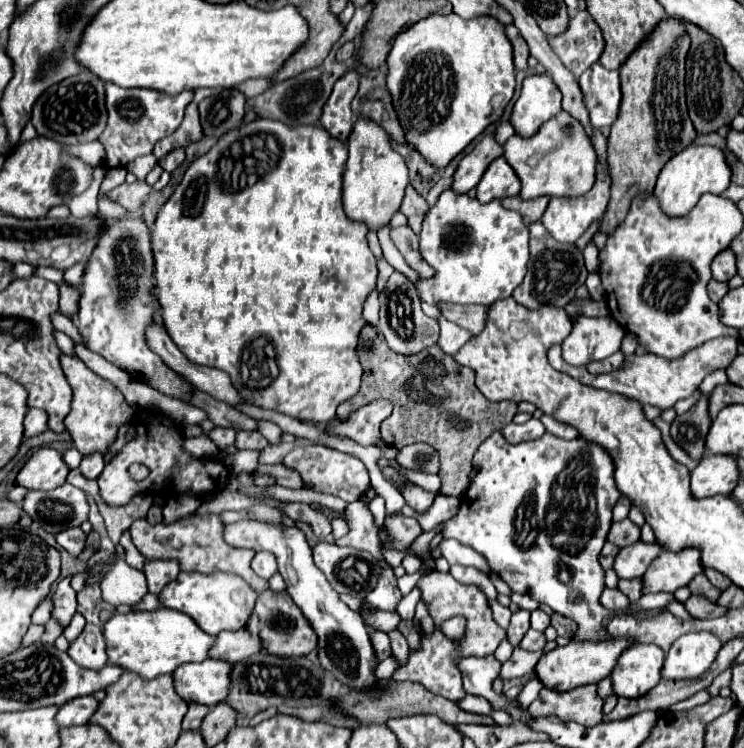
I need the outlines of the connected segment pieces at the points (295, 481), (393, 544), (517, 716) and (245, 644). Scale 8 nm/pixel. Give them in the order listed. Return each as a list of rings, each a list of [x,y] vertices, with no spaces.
[[[282,462],[280,464],[260,464],[256,468],[260,474],[270,474],[274,476],[274,480],[280,484],[280,486],[288,486],[288,488],[302,488],[303,481],[299,473],[292,468],[286,468]]]
[[[402,512],[386,516],[384,530],[386,530],[384,546],[394,550],[406,550],[410,542],[422,534],[420,524],[414,518],[406,518]]]
[[[494,656],[460,660],[460,670],[464,676],[464,688],[468,694],[484,696],[486,700],[490,700],[490,704],[494,704],[494,708],[506,710],[508,714],[512,714],[514,720],[520,720],[526,724],[530,714],[518,712],[518,708],[514,708],[512,700],[508,700],[502,694],[496,694],[492,690],[492,682],[494,682],[494,678],[500,676],[500,668],[502,668],[502,662],[498,662]]]
[[[242,628],[238,632],[220,632],[216,636],[214,648],[210,648],[210,658],[236,664],[238,660],[244,660],[260,650],[260,640],[254,638],[246,628]]]

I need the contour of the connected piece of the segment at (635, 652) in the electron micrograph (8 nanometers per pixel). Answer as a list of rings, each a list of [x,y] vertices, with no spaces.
[[[632,644],[626,648],[612,674],[612,688],[616,696],[638,698],[654,688],[660,680],[660,670],[664,664],[664,650],[654,644]]]

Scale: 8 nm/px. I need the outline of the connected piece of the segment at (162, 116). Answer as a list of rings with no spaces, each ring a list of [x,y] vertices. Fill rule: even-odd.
[[[106,84],[106,108],[108,108],[108,126],[98,138],[106,148],[106,166],[124,168],[128,162],[138,156],[152,154],[152,148],[164,136],[170,136],[182,122],[184,108],[192,102],[194,92],[180,92],[178,96],[164,96],[148,88],[118,88]]]

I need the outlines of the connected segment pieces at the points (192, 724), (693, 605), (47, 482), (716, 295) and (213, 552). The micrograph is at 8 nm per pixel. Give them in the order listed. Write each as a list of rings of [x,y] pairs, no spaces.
[[[192,704],[190,708],[188,708],[188,714],[184,716],[184,722],[182,722],[182,730],[186,732],[186,730],[198,730],[200,728],[200,722],[202,722],[202,718],[204,718],[204,714],[206,714],[206,706],[200,706],[200,704]]]
[[[690,596],[686,602],[684,602],[686,610],[694,616],[694,618],[718,618],[722,614],[728,612],[728,608],[722,608],[720,604],[716,602],[710,602],[706,600],[704,596]]]
[[[40,448],[22,466],[16,482],[20,486],[26,486],[28,490],[54,490],[66,482],[68,472],[70,468],[60,452],[56,452],[54,448]]]
[[[710,280],[708,284],[708,294],[714,302],[718,302],[724,294],[728,292],[728,282],[718,282],[718,280]]]
[[[218,514],[204,516],[204,528],[200,526],[202,526],[202,520],[196,520],[196,516],[186,516],[174,524],[156,524],[156,526],[148,524],[142,518],[130,526],[130,534],[132,534],[134,546],[140,550],[144,558],[176,558],[184,572],[200,572],[200,574],[230,572],[230,574],[242,576],[258,594],[269,589],[268,581],[256,575],[251,568],[251,560],[256,552],[246,548],[234,548],[224,542],[222,538],[224,524]]]

